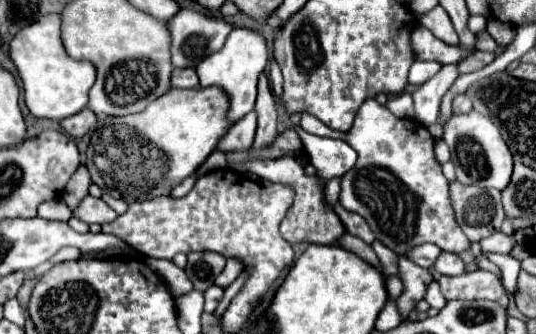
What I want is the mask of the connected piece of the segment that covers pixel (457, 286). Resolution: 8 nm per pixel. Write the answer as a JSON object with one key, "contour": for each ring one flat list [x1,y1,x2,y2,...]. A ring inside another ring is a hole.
{"contour":[[474,271,474,273,464,273,462,277,442,277,438,279,442,295,452,301,452,299,490,299,498,301,500,305,508,305,508,295,498,279,498,275,490,271]]}

